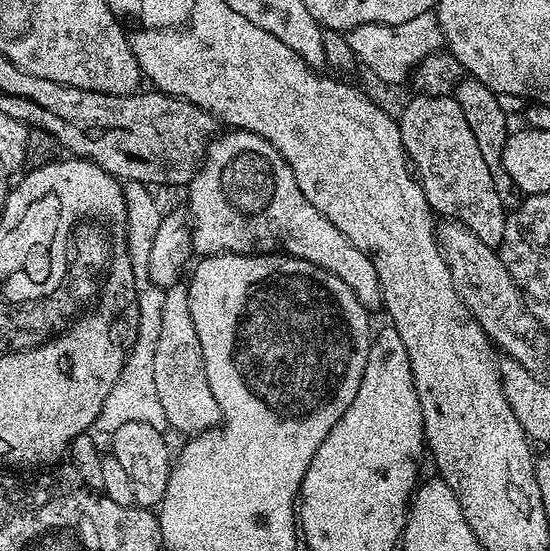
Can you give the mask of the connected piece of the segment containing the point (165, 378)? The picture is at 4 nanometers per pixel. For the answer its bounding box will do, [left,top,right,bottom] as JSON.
[155,281,221,436]

